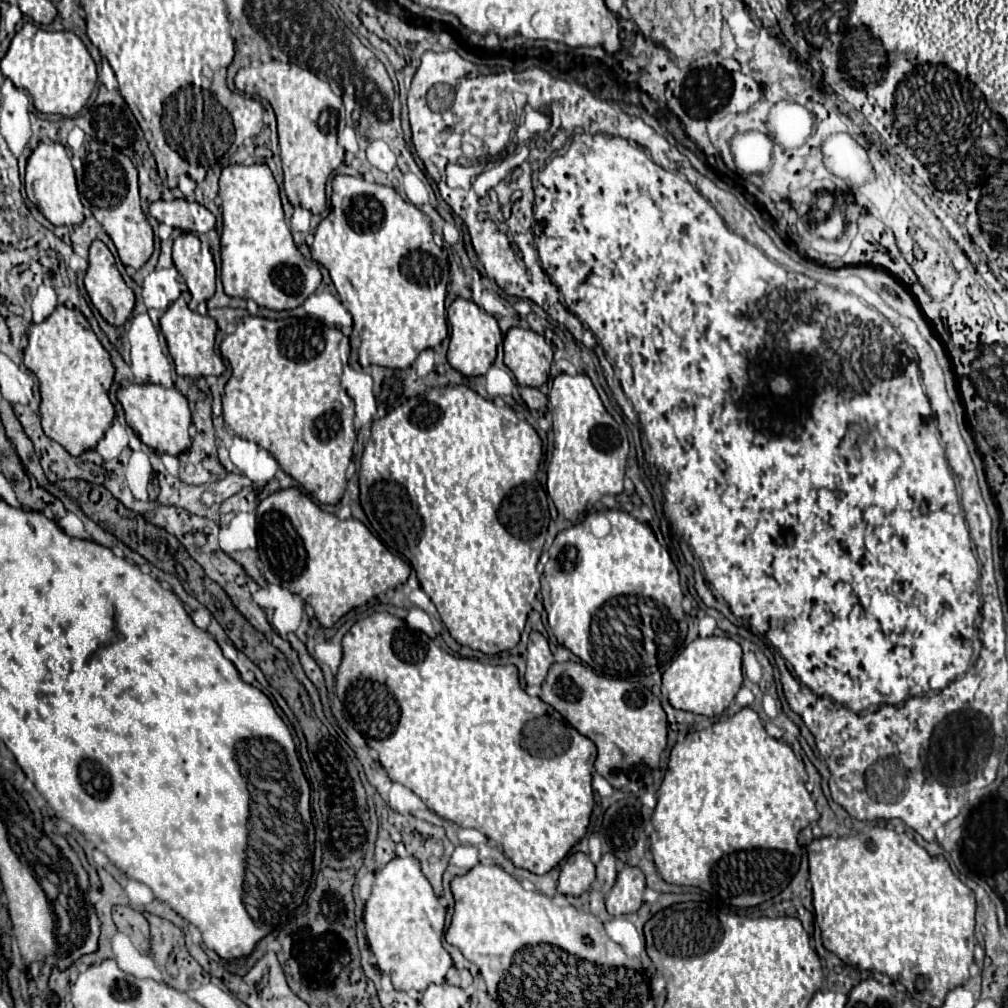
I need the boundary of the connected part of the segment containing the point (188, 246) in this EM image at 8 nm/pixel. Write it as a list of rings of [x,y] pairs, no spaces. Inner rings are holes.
[[[183,232],[173,244],[173,262],[193,296],[188,307],[197,310],[201,302],[207,302],[215,294],[215,266],[203,266],[201,262],[201,242],[195,234]]]

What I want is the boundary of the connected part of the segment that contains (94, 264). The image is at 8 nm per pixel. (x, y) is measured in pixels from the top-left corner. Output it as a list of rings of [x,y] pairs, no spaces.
[[[95,240],[89,248],[89,268],[85,274],[85,290],[91,298],[91,304],[99,310],[99,314],[111,324],[111,326],[121,326],[129,320],[133,308],[135,308],[135,296],[133,290],[125,284],[123,276],[119,274],[117,266],[115,266],[115,258],[109,252],[109,248],[101,242]]]

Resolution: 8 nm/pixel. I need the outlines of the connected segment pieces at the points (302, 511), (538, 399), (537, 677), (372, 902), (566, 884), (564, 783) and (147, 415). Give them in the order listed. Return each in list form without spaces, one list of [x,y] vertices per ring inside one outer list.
[[[299,488],[279,490],[259,502],[257,552],[265,580],[301,596],[325,628],[381,592],[397,588],[411,572],[411,566],[393,556],[365,524],[355,518],[339,520],[335,514],[321,510]]]
[[[521,388],[521,398],[531,410],[545,410],[547,408],[547,396],[541,394],[537,388]]]
[[[531,632],[529,644],[527,644],[525,682],[527,684],[541,684],[545,680],[551,664],[553,664],[553,654],[549,650],[549,642],[539,632]]]
[[[393,858],[375,878],[371,896],[365,904],[365,936],[367,944],[377,958],[377,968],[381,974],[387,974],[397,990],[425,992],[429,984],[445,982],[447,970],[453,966],[449,952],[443,948],[443,926],[445,926],[445,908],[437,902],[431,884],[423,878],[419,862],[415,858]]]
[[[583,852],[571,854],[563,868],[557,882],[557,890],[567,896],[581,896],[591,888],[595,882],[595,866]]]
[[[381,612],[381,614],[373,614],[369,618],[355,622],[351,626],[351,630],[343,636],[343,662],[339,666],[335,682],[337,682],[337,698],[343,704],[345,718],[351,720],[353,728],[365,738],[365,742],[373,750],[379,752],[379,762],[387,770],[389,778],[393,782],[407,786],[411,792],[415,792],[425,802],[425,806],[429,810],[433,810],[435,814],[439,814],[441,818],[451,820],[463,828],[477,828],[487,838],[501,844],[505,856],[509,856],[517,868],[525,868],[533,874],[547,874],[569,854],[569,850],[577,842],[581,842],[581,838],[585,838],[587,826],[591,820],[591,812],[595,806],[591,778],[593,778],[593,764],[597,758],[597,748],[587,736],[579,734],[571,724],[567,724],[559,712],[555,712],[551,706],[547,706],[539,698],[529,696],[519,686],[517,668],[513,664],[491,666],[491,664],[483,664],[479,660],[453,656],[453,654],[441,650],[439,646],[435,646],[435,642],[427,634],[413,630],[413,628],[409,630],[409,626],[403,620],[399,620],[387,612]]]
[[[129,384],[127,388],[119,388],[117,400],[125,410],[127,424],[135,430],[139,440],[145,446],[153,446],[159,454],[179,456],[191,446],[189,426],[191,426],[191,412],[187,406],[187,398],[177,388],[163,388],[155,384]]]

